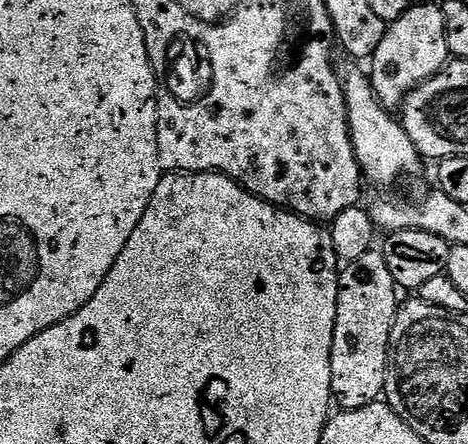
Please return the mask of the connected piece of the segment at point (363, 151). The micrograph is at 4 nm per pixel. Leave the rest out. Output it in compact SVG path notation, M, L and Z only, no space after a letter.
M355 67L338 68L339 82L343 85L343 96L345 97L345 109L347 110L347 124L351 134L351 144L355 150L355 156L359 162L360 172L368 184L376 183L379 187L391 187L398 181L402 175L411 175L421 164L419 150L413 145L409 133L405 133L402 122L395 119L388 108L379 104L379 99L375 96L375 90L371 84L368 72L366 70L358 71Z

